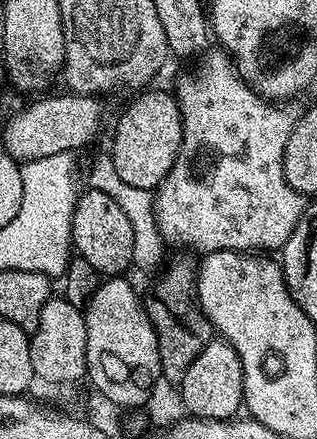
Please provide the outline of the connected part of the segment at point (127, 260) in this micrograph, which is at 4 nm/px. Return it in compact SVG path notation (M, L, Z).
M92 187L86 189L86 193L78 199L77 206L73 209L73 245L77 248L74 249L76 256L87 259L87 263L91 263L91 267L95 267L95 271L102 275L128 274L128 269L133 265L135 247L135 231L131 231L131 219L127 219L127 211L123 211L123 207L119 207L119 203L111 199L111 195Z

